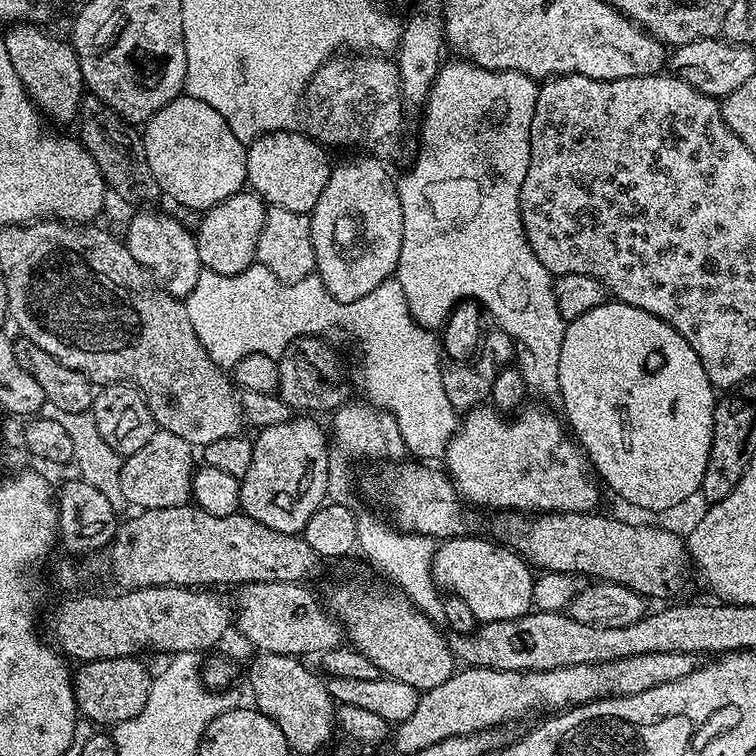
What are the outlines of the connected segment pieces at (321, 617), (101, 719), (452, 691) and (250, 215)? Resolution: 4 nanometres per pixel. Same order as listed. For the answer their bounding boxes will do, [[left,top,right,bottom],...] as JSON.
[[234,582,342,658],[73,656,154,726],[395,652,697,754],[195,190,268,276]]

